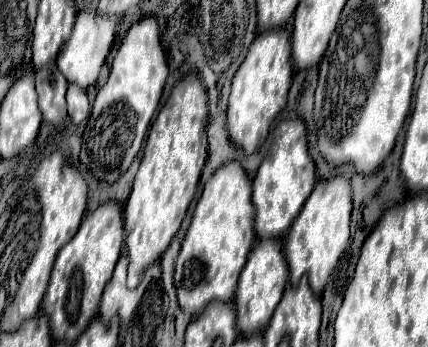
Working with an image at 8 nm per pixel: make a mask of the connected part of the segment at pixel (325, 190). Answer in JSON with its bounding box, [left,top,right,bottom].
[285,175,351,295]

